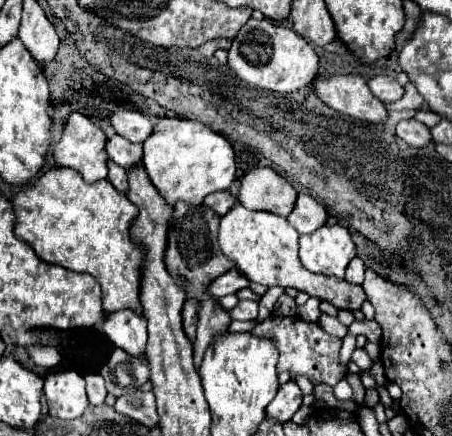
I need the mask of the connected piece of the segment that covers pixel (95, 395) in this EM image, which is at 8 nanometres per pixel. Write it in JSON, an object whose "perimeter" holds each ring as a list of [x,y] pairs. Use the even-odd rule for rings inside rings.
{"perimeter":[[[87,374],[85,376],[85,388],[87,388],[87,396],[89,396],[89,402],[91,404],[103,404],[105,402],[105,396],[107,396],[107,390],[105,390],[105,380],[99,376],[99,374]]]}

